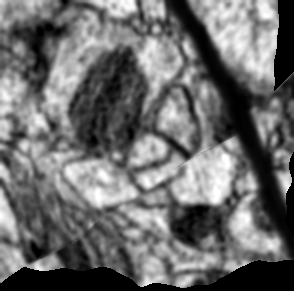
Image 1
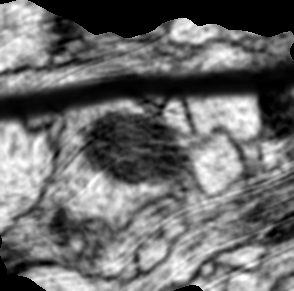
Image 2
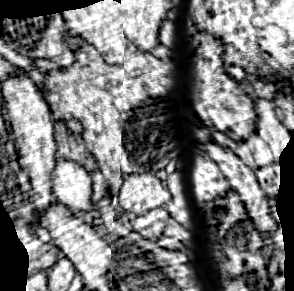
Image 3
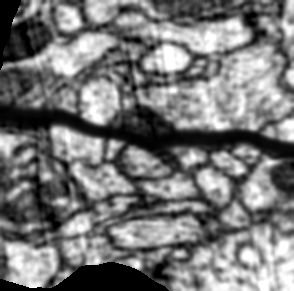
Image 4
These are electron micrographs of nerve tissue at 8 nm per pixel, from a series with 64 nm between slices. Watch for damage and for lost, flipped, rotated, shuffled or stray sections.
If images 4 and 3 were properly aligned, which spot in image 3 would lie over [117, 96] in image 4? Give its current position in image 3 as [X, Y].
[127, 180]

